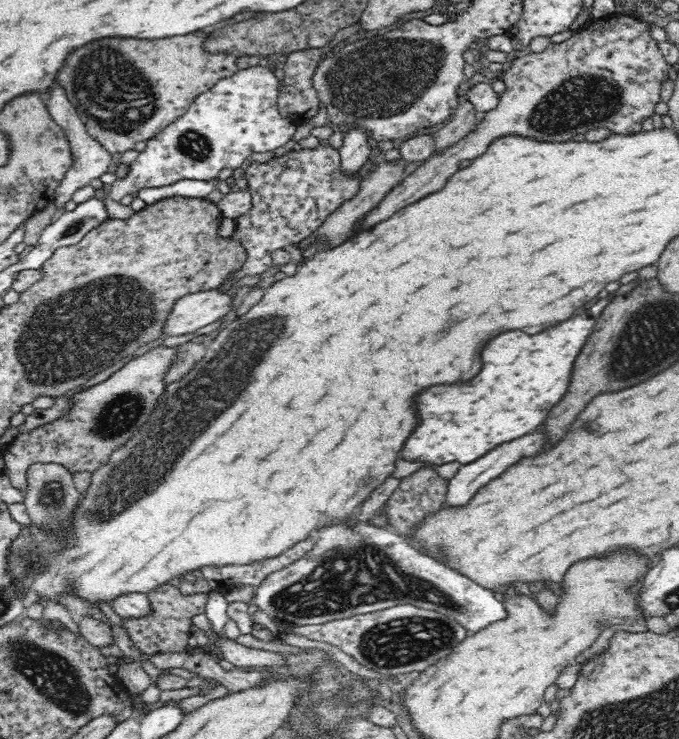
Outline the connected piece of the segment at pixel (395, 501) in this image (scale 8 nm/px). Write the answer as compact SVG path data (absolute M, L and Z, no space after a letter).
M429 465L422 466L414 473L400 479L398 488L390 495L388 500L383 504L383 512L387 516L390 526L403 537L408 537L414 526L418 526L428 514L438 512L446 500L446 490L448 479L442 478L436 470Z

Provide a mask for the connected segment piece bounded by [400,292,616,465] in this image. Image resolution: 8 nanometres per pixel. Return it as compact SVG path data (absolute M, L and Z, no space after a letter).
M604 294L602 300L598 300L592 308L586 312L572 316L570 320L548 328L540 334L528 335L522 330L510 330L502 332L494 340L490 340L484 350L482 350L482 370L468 380L466 384L440 384L426 388L416 396L416 414L418 414L418 426L416 430L408 436L404 450L400 452L400 458L408 462L431 462L435 465L448 464L448 462L462 462L470 464L478 460L480 456L488 454L496 446L510 442L514 438L520 438L540 426L548 414L548 410L564 396L572 372L572 364L576 356L580 354L588 334L592 332L594 324L598 320L602 310L608 306L608 301L614 294Z

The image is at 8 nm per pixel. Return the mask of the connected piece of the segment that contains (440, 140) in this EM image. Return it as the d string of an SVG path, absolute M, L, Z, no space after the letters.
M469 101L460 105L454 116L445 122L445 126L432 135L435 141L435 154L446 150L472 133L477 128L476 113L474 105Z

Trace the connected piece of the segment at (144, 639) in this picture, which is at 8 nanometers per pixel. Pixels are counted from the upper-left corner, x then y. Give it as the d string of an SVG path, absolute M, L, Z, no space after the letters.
M162 584L158 586L158 590L152 590L146 595L152 614L144 616L144 618L134 618L134 620L123 618L122 626L129 634L132 643L144 653L144 656L154 656L154 654L162 654L162 652L165 654L166 652L182 652L189 645L192 618L198 614L206 613L208 594L184 596L176 586Z

